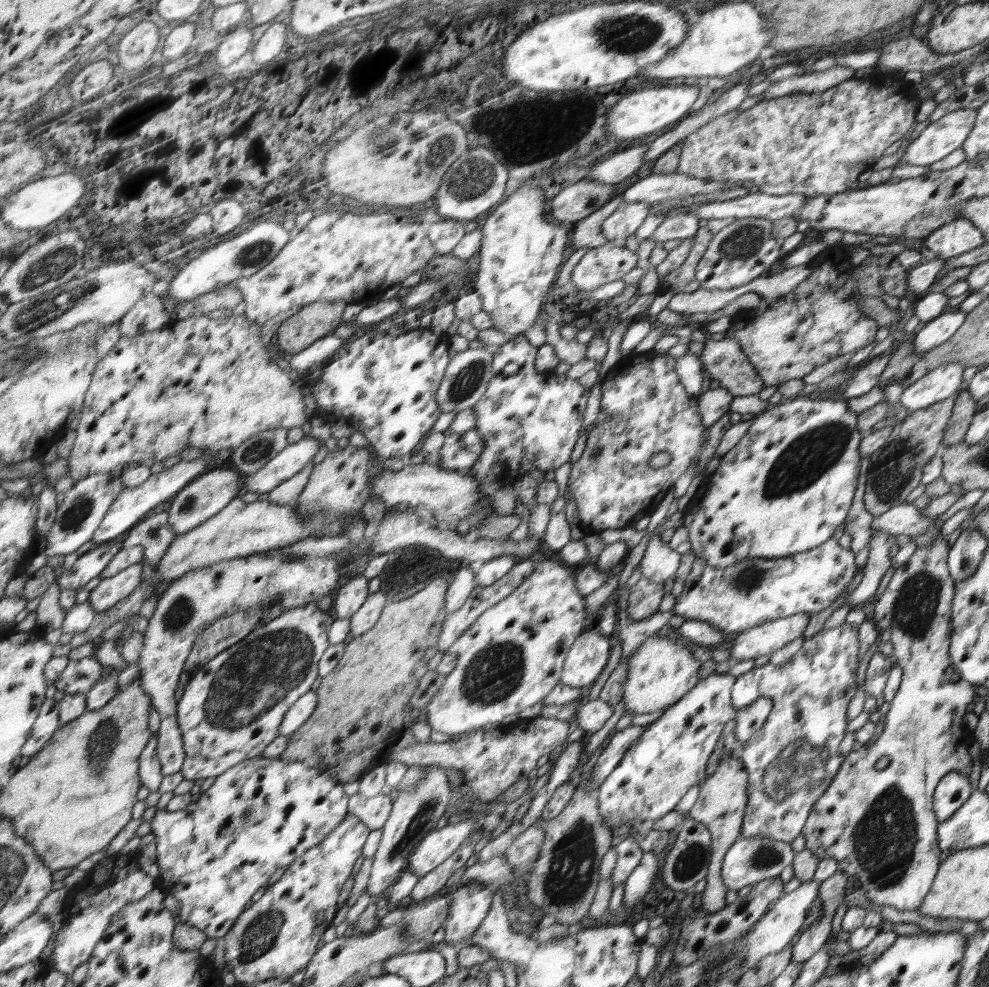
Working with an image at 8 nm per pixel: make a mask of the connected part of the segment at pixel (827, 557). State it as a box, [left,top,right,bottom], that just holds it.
[671,538,860,633]

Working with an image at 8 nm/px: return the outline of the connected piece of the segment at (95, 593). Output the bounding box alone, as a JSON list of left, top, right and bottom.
[88,563,144,614]

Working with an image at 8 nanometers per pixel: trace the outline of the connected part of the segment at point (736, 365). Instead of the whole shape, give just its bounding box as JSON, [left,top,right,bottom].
[700,337,767,397]

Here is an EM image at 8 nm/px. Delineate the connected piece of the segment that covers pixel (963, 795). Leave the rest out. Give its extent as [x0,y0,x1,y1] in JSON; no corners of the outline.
[933,772,972,822]

